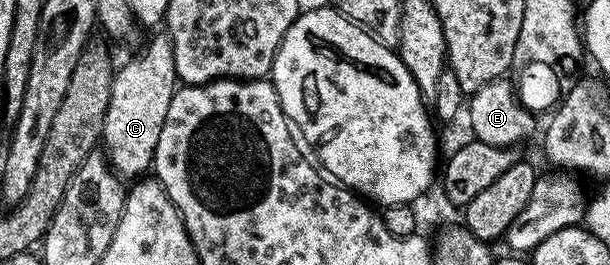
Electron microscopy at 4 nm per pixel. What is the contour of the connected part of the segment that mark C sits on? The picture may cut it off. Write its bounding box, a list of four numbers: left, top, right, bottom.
[100,34,178,178]

